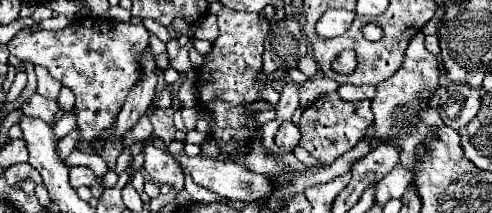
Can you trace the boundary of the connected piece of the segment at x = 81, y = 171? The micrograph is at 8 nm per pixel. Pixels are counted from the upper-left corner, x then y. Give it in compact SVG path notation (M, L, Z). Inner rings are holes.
M73 167L71 169L71 185L81 187L81 185L93 185L95 183L95 173L89 167Z

